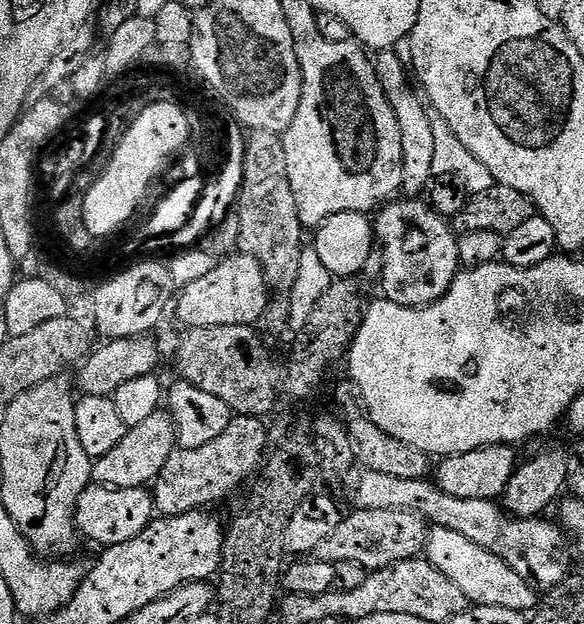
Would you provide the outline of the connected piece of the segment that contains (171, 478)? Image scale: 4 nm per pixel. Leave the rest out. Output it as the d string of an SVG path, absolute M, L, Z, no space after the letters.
M252 416L250 420L239 420L239 423L229 425L224 432L217 434L217 438L213 438L213 442L205 442L205 446L197 446L196 448L179 448L171 453L169 462L165 462L165 466L159 471L159 476L153 481L153 495L155 497L155 510L160 517L164 516L180 516L186 512L194 512L196 510L204 509L206 506L211 506L214 500L219 500L222 496L227 496L234 490L238 484L243 484L247 479L254 477L258 473L259 468L256 465L256 460L259 460L259 454L263 448L263 430L259 424L254 422Z

